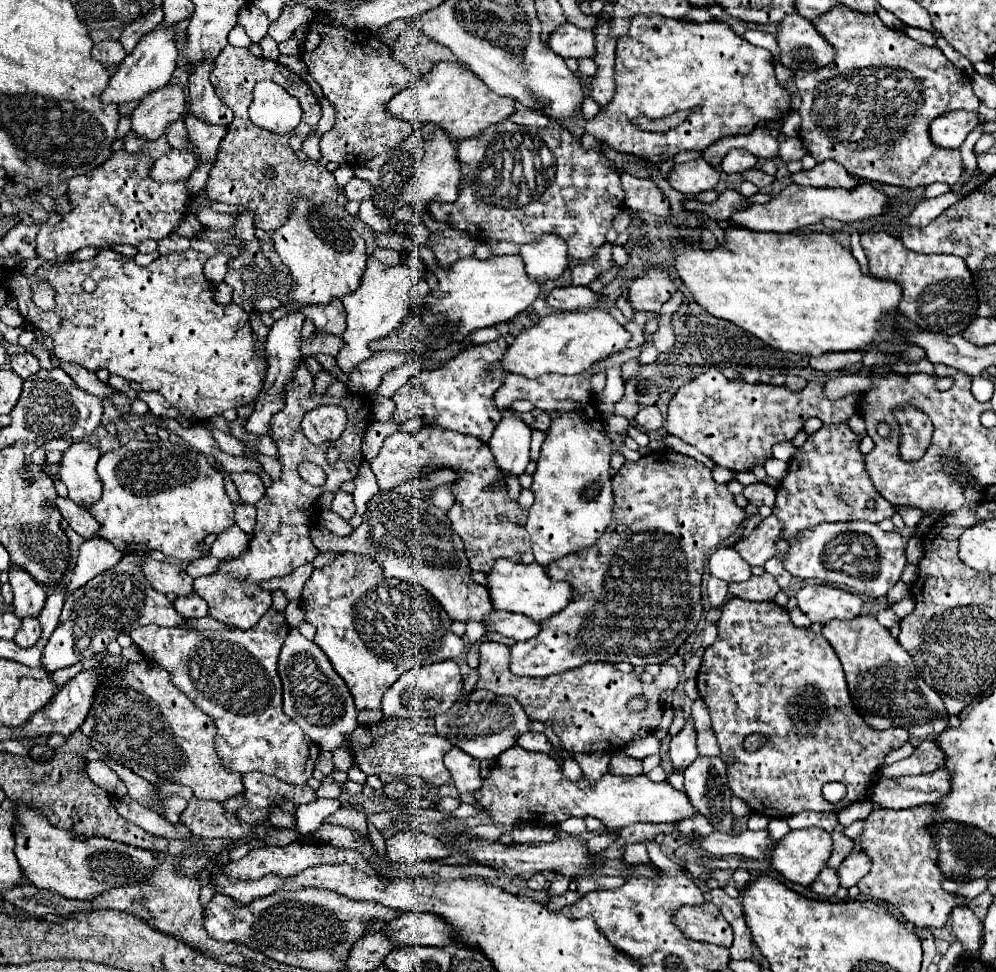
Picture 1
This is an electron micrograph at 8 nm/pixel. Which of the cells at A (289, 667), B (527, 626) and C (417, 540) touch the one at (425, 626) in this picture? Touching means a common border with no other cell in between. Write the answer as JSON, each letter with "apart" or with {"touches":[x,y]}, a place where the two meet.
{"A":{"touches":[337,673]},"B":"apart","C":{"touches":[376,562]}}

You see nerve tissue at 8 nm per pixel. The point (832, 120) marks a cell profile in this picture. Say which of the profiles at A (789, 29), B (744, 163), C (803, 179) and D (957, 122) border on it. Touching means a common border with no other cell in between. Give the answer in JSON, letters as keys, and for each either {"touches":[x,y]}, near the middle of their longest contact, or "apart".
{"A":{"touches":[830,46]},"B":"apart","C":{"touches":[842,166]},"D":{"touches":[942,115]}}

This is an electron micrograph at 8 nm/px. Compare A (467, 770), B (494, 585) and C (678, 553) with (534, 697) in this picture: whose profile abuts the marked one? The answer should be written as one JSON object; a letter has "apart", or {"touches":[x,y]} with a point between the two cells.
{"A":"apart","B":"apart","C":{"touches":[551,674]}}

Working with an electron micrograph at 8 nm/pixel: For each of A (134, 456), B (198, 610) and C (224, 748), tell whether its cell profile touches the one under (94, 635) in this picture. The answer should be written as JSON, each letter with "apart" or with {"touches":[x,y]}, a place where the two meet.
{"A":{"touches":[135,552]},"B":{"touches":[178,613]},"C":{"touches":[157,625]}}

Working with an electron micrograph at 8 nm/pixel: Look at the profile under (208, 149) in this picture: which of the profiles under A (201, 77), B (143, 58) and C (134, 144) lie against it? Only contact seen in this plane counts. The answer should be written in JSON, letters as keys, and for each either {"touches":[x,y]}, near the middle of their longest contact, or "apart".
{"A":{"touches":[206,122]},"B":"apart","C":"apart"}

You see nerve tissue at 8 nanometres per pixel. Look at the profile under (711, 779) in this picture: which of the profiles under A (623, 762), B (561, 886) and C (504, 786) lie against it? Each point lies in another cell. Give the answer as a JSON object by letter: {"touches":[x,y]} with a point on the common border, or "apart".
{"A":"apart","B":"apart","C":{"touches":[690,801]}}

